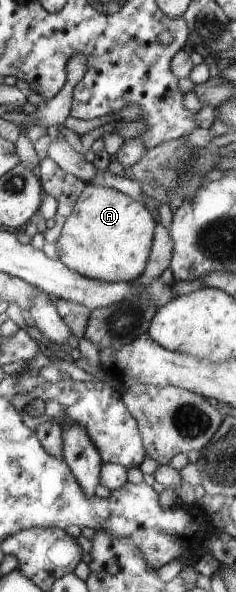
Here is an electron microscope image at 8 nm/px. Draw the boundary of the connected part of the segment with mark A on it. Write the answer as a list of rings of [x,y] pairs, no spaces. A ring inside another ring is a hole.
[[[87,184],[56,242],[61,262],[81,276],[108,283],[135,282],[146,270],[156,228],[149,210],[137,199],[114,188]]]

